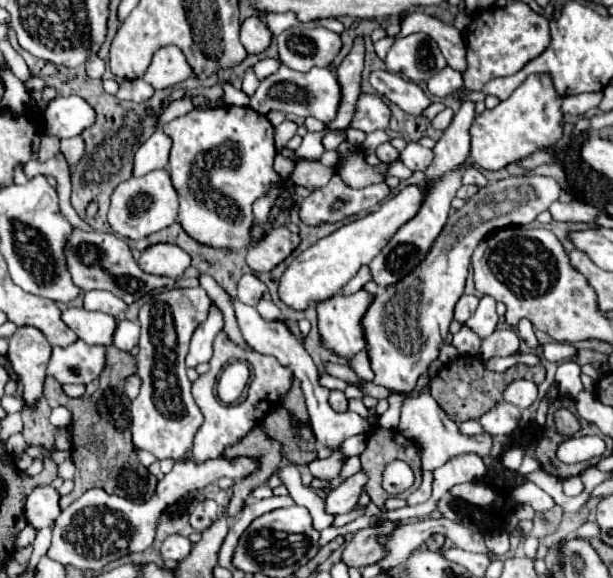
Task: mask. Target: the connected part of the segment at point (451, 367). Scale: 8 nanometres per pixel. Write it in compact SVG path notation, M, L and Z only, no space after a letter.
M458 356L456 360L452 360L440 368L440 372L436 374L436 378L432 382L430 392L432 392L434 400L440 404L440 408L454 422L466 422L472 418L482 418L490 408L494 408L494 404L498 404L502 400L502 392L506 390L506 384L510 384L510 380L530 380L534 384L540 384L540 382L544 382L544 376L546 376L546 368L542 364L538 364L538 366L516 364L516 366L508 368L506 372L498 374L498 372L484 368L480 356Z

